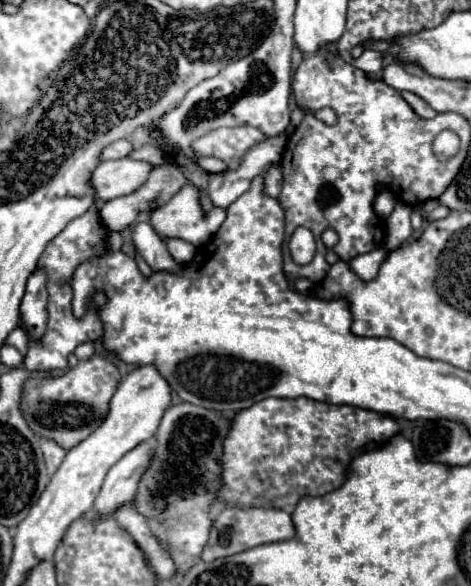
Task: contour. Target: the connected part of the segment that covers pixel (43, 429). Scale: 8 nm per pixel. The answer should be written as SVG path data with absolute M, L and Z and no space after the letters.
M93 355L87 361L79 361L77 367L55 379L27 379L21 393L21 407L29 427L43 437L57 441L63 449L71 449L83 441L105 419L109 411L109 399L115 393L119 371L113 363Z

